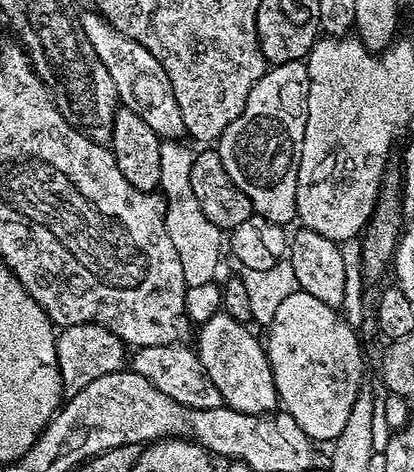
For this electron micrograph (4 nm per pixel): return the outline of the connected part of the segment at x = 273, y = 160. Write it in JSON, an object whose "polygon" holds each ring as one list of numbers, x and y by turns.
{"polygon":[[303,60,275,64,265,70,250,91,242,113,216,143,230,181,250,197,253,212,271,223,288,225,297,218,298,165,305,139,309,87,309,69]]}

